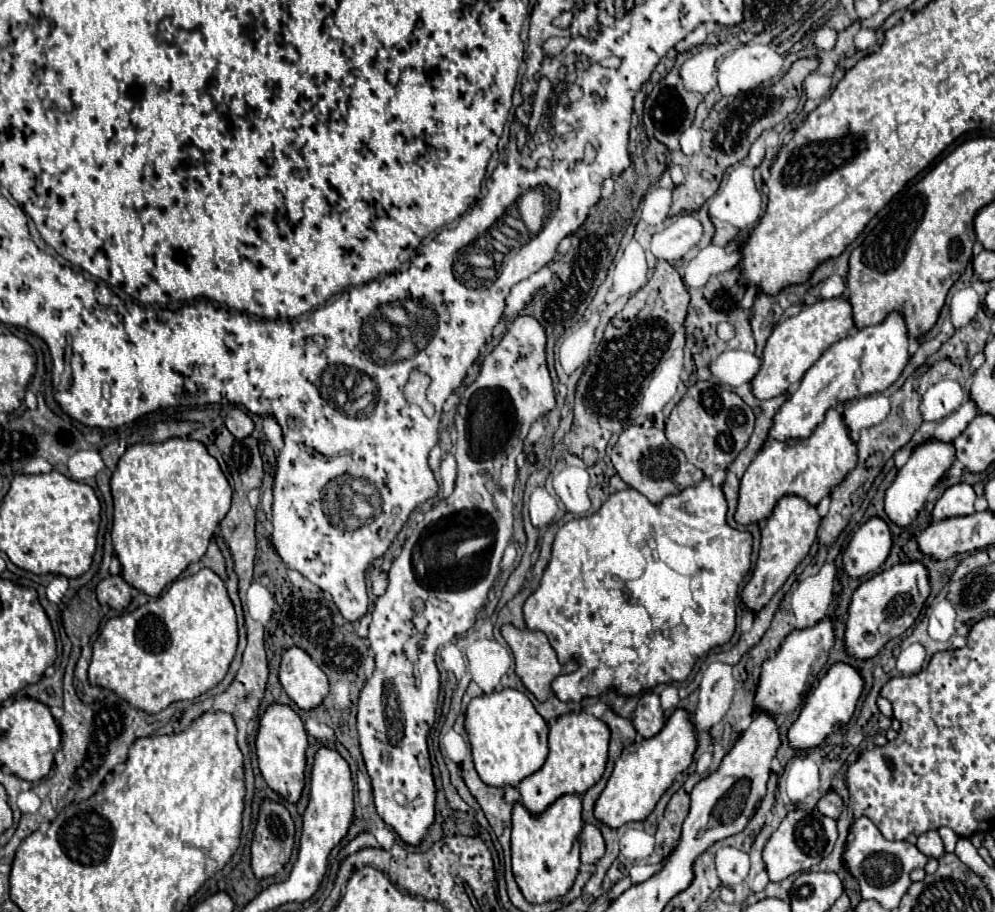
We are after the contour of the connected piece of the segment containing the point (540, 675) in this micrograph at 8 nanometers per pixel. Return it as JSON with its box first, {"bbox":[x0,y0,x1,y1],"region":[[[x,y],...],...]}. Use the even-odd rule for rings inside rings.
{"bbox":[501,625,579,701],"region":[[[505,625],[505,627],[501,629],[501,633],[503,633],[505,641],[507,641],[507,643],[511,645],[511,649],[513,649],[515,665],[517,665],[517,667],[515,667],[517,677],[523,681],[523,685],[525,685],[539,701],[547,701],[547,697],[551,695],[551,681],[553,681],[557,675],[572,673],[579,666],[574,660],[569,661],[565,665],[559,665],[553,647],[549,645],[547,637],[545,637],[543,633],[539,633],[539,631],[527,631],[527,629],[519,631],[519,629],[511,627],[511,625]]]}

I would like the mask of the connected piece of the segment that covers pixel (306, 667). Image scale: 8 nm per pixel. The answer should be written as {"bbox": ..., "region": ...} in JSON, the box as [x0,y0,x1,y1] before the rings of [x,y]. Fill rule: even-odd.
{"bbox":[279,647,329,709],"region":[[[291,647],[281,655],[279,681],[285,689],[285,693],[301,709],[317,707],[329,693],[327,675],[299,647]]]}

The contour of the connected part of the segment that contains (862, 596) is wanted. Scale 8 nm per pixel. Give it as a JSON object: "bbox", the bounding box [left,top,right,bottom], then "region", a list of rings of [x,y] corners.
{"bbox":[845,561,929,659],"region":[[[921,561],[893,565],[883,573],[877,573],[871,579],[863,581],[853,593],[849,605],[849,619],[845,631],[847,651],[857,659],[875,657],[889,639],[905,633],[915,623],[929,593],[929,569]]]}

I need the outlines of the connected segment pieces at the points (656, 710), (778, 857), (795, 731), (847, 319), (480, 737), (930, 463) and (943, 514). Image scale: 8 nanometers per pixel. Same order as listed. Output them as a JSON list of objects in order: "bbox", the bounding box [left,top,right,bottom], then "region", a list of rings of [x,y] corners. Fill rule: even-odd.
[{"bbox":[633,693,665,739],"region":[[[655,693],[641,695],[637,709],[633,713],[633,725],[643,739],[651,739],[663,729],[665,715],[659,705],[659,695],[655,695]]]},{"bbox":[763,809,837,881],"region":[[[795,809],[787,813],[783,823],[773,831],[773,835],[769,837],[763,849],[763,861],[767,865],[765,869],[769,873],[769,879],[783,881],[785,877],[793,873],[811,869],[813,865],[817,865],[821,859],[825,859],[833,851],[835,841],[837,841],[837,821],[835,819],[825,817],[817,809],[813,811]]]},{"bbox":[789,663,865,749],"region":[[[833,663],[827,669],[827,673],[819,679],[813,693],[807,697],[805,707],[801,709],[797,721],[791,725],[789,743],[795,749],[809,749],[809,747],[821,745],[829,733],[833,733],[839,727],[849,723],[863,687],[865,687],[865,679],[857,667],[853,667],[849,663]]]},{"bbox":[751,297,853,399],"region":[[[845,297],[829,299],[829,301],[817,301],[813,305],[805,305],[801,313],[795,317],[783,319],[771,333],[771,337],[765,343],[763,357],[761,357],[761,369],[751,381],[751,391],[757,399],[773,399],[777,395],[785,395],[791,387],[797,385],[797,381],[803,379],[805,371],[837,341],[845,339],[849,331],[853,329],[853,317],[851,317],[851,305],[845,301]]]},{"bbox":[465,689,547,787],"region":[[[501,689],[491,695],[481,695],[471,699],[467,711],[465,711],[465,731],[471,743],[471,753],[475,761],[475,771],[479,773],[481,781],[485,785],[493,787],[517,787],[525,777],[533,775],[547,759],[547,723],[545,719],[535,711],[533,703],[527,695],[515,691],[515,689]]]},{"bbox":[885,441,955,527],"region":[[[927,441],[921,443],[919,447],[915,447],[913,455],[909,457],[909,461],[905,463],[903,469],[899,469],[895,481],[891,483],[891,487],[885,493],[885,513],[889,517],[889,521],[907,527],[917,513],[923,509],[929,491],[933,489],[933,485],[949,471],[949,467],[955,463],[955,447],[953,443],[943,443],[943,441]]]},{"bbox":[933,483,975,521],"region":[[[959,483],[949,487],[941,499],[935,503],[933,519],[941,521],[955,515],[969,515],[975,513],[975,491],[969,483]]]}]

